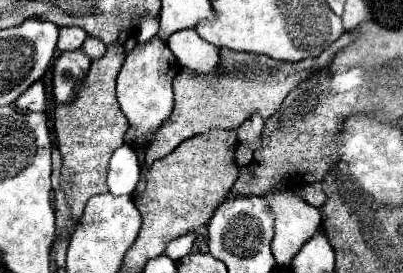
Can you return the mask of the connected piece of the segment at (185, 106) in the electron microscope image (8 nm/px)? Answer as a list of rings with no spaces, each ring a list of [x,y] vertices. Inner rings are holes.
[[[345,32],[337,42],[333,42],[327,50],[321,52],[317,58],[307,58],[301,62],[279,62],[263,54],[247,54],[237,50],[223,48],[223,72],[219,76],[191,76],[185,68],[175,78],[175,112],[171,114],[171,120],[159,128],[159,132],[151,132],[151,136],[143,136],[143,140],[135,140],[133,148],[137,154],[141,154],[141,180],[137,184],[137,192],[143,192],[145,188],[145,170],[153,164],[153,160],[159,160],[173,152],[183,140],[189,140],[201,132],[209,132],[215,128],[239,128],[251,114],[261,114],[263,120],[273,116],[283,100],[289,96],[291,90],[295,90],[303,80],[307,80],[313,72],[319,72],[327,68],[333,60],[333,56],[349,46],[357,38],[355,32]]]

